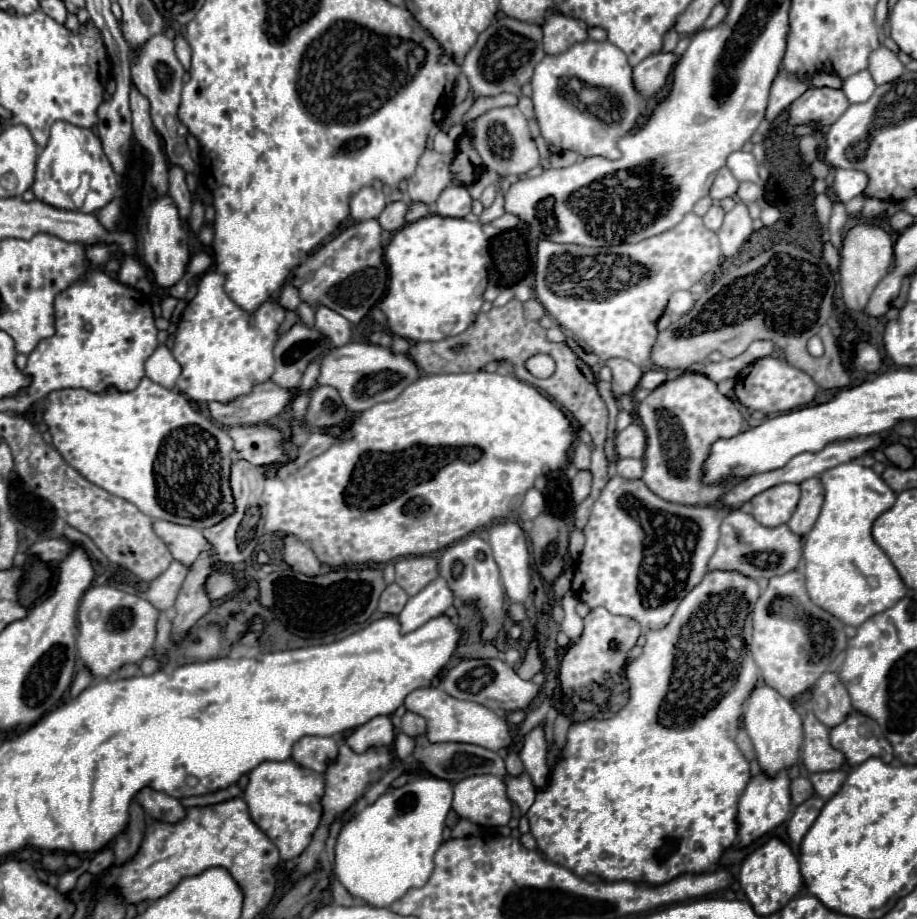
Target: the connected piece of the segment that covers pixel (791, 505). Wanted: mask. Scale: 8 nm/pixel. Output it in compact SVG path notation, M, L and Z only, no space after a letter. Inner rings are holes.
M775 485L775 489L767 489L747 501L741 511L753 515L765 527L779 527L791 519L799 503L799 495L799 485Z

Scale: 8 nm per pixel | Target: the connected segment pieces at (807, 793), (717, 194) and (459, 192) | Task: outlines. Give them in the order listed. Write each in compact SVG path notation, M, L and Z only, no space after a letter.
M795 777L791 781L791 801L793 805L801 805L803 801L807 801L813 795L813 785L809 779L805 777Z
M723 167L715 181L713 181L713 187L709 191L709 197L711 199L725 199L725 197L735 197L737 193L737 187L739 187L739 181L731 175L731 171L727 167Z
M447 187L437 203L435 203L435 213L443 217L465 217L471 213L471 195L467 187Z

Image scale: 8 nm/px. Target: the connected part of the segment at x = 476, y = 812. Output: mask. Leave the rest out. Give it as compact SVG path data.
M475 775L453 787L453 809L459 817L485 827L501 827L511 819L511 801L499 777Z

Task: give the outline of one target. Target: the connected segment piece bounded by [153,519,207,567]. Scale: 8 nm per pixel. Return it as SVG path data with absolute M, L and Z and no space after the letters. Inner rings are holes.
M153 521L153 529L157 537L167 543L173 559L181 561L183 565L193 565L197 555L207 549L207 541L203 533L189 525L175 525L171 521Z

